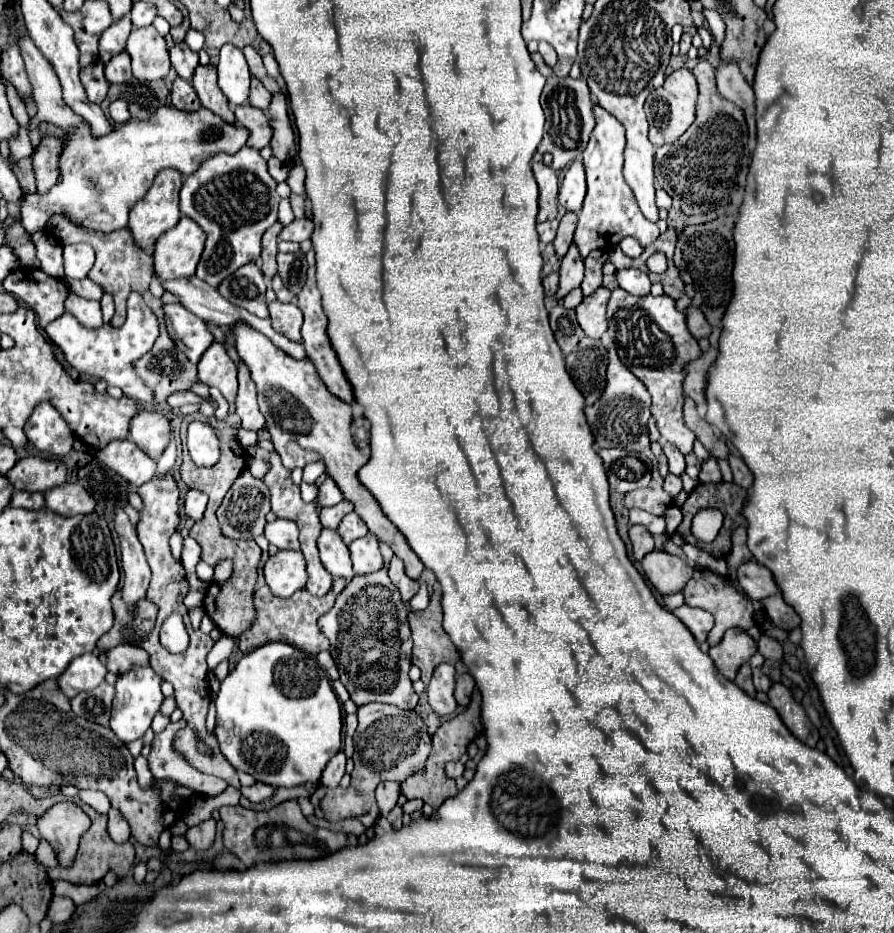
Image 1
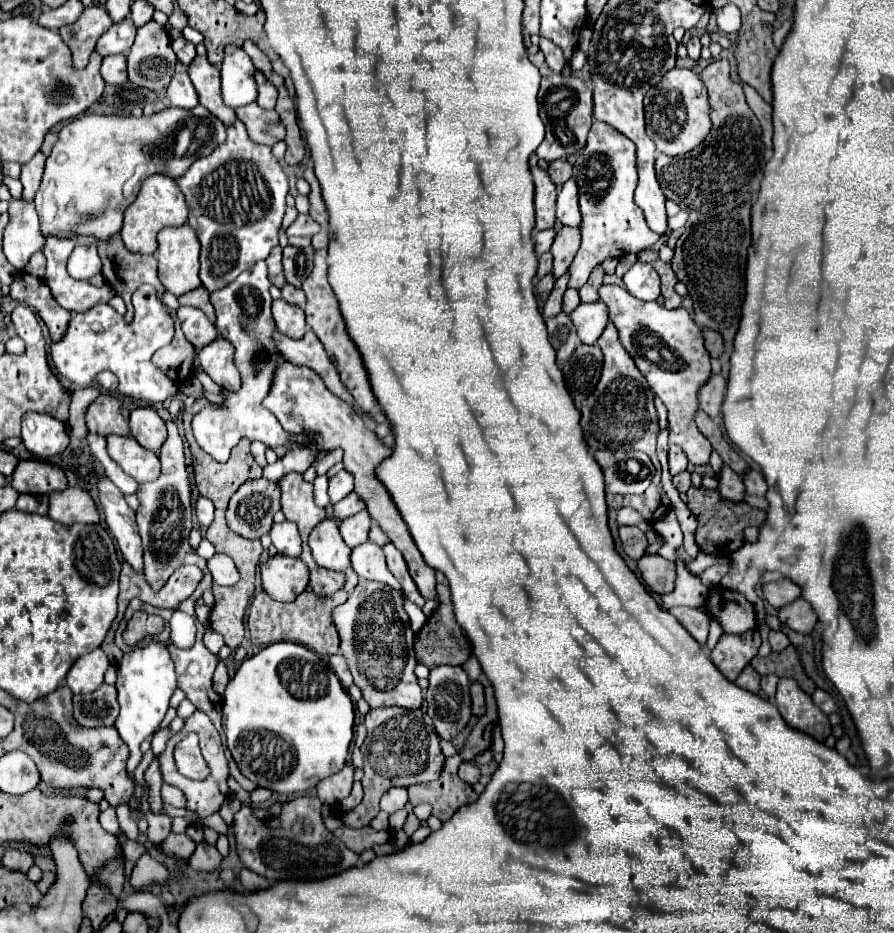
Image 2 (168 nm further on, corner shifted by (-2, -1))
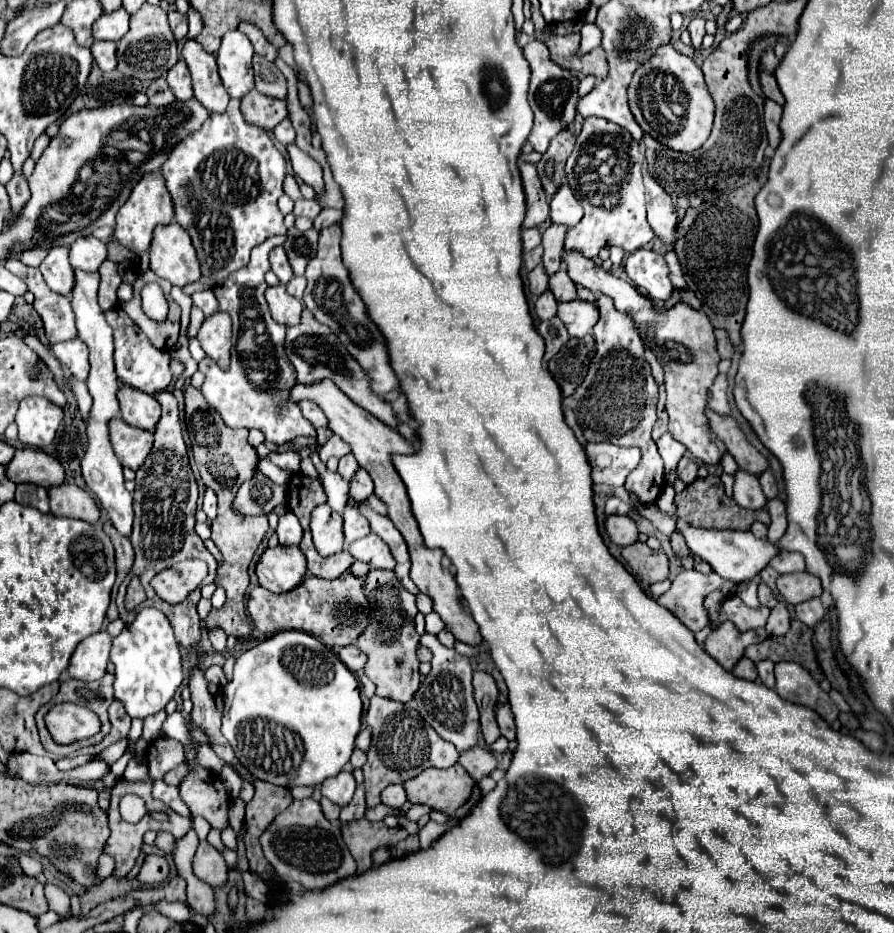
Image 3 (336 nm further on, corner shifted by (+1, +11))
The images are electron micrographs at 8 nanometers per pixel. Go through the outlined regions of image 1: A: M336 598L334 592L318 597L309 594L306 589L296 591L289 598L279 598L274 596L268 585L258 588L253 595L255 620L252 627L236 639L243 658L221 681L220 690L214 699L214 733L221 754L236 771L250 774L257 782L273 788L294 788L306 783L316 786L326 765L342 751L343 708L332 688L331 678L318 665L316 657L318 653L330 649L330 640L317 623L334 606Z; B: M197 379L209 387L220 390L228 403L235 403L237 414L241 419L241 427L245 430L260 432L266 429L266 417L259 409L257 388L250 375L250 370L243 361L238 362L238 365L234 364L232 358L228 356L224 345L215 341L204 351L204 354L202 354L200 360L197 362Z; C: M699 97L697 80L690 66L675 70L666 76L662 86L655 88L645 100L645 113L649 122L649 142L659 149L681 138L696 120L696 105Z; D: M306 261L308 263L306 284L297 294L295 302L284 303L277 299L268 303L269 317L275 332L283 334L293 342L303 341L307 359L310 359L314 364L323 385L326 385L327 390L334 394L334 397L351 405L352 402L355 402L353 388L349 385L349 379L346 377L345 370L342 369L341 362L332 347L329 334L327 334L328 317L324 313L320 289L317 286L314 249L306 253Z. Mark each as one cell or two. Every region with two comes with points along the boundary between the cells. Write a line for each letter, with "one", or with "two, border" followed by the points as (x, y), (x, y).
A: two, border (243, 655), (270, 641), (285, 641), (315, 656)
B: two, border (237, 365), (236, 379), (238, 389), (234, 398), (235, 402)
C: one
D: two, border (295, 300), (302, 315), (300, 327), (302, 340)

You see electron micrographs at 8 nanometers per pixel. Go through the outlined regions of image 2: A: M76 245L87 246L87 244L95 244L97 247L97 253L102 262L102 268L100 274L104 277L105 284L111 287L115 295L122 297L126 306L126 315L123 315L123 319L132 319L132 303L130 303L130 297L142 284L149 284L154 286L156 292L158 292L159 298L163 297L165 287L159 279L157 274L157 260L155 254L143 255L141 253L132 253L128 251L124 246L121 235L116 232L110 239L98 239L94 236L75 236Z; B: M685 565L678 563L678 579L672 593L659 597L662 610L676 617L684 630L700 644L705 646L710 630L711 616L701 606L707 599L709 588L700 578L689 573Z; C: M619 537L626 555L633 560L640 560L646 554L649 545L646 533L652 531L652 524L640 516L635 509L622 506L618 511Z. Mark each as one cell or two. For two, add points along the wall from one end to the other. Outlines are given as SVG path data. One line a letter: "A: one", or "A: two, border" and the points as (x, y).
A: one
B: two, border (699, 608), (677, 605), (669, 610)
C: two, border (619, 526), (635, 525), (644, 534)

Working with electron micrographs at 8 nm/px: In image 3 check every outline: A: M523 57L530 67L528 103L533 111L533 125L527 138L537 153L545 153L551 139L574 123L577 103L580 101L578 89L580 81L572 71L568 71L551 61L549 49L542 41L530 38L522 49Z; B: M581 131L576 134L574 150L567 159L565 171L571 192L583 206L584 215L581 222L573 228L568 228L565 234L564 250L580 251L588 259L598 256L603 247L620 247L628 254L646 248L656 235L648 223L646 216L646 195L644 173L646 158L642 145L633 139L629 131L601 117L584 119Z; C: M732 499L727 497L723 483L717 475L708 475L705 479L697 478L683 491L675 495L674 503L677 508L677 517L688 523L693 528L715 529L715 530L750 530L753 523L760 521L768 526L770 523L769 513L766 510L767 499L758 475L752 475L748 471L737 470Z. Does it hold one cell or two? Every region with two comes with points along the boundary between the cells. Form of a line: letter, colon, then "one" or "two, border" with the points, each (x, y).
A: one
B: one
C: two, border (732, 497), (735, 502), (745, 508), (765, 510)

